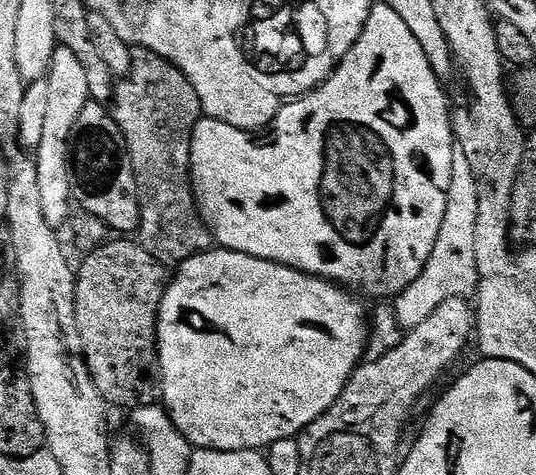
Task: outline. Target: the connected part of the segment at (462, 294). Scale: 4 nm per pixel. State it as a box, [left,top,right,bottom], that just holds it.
[395,145,479,329]

